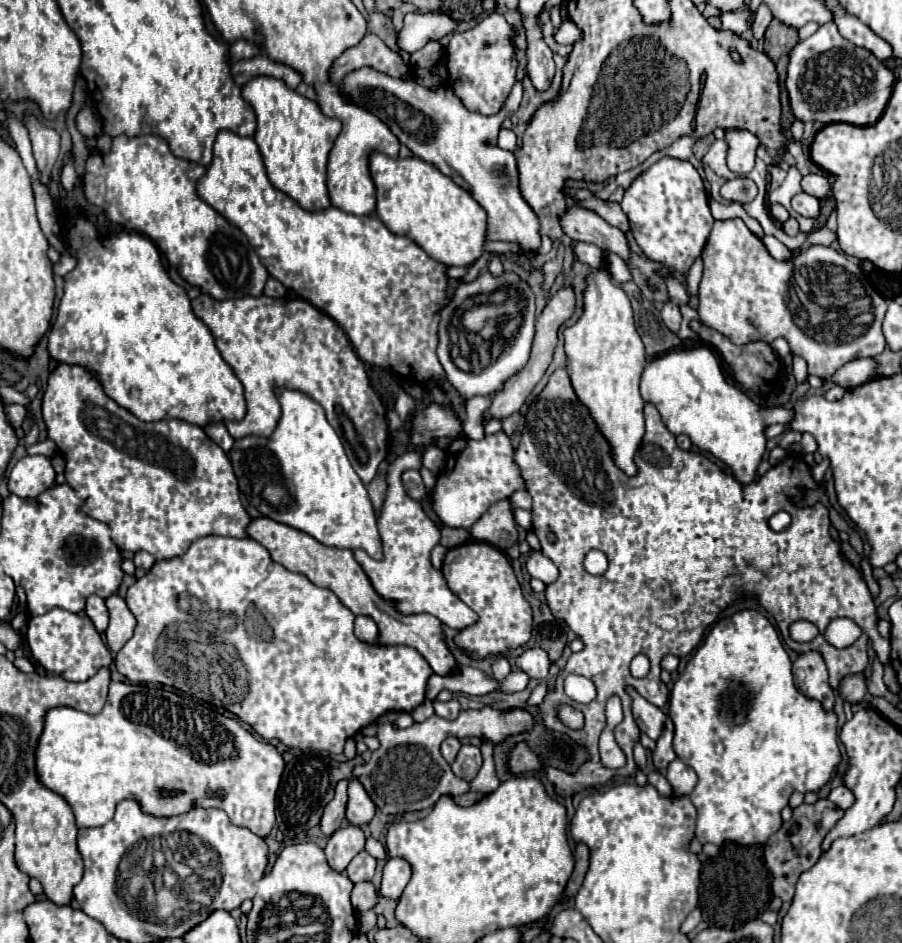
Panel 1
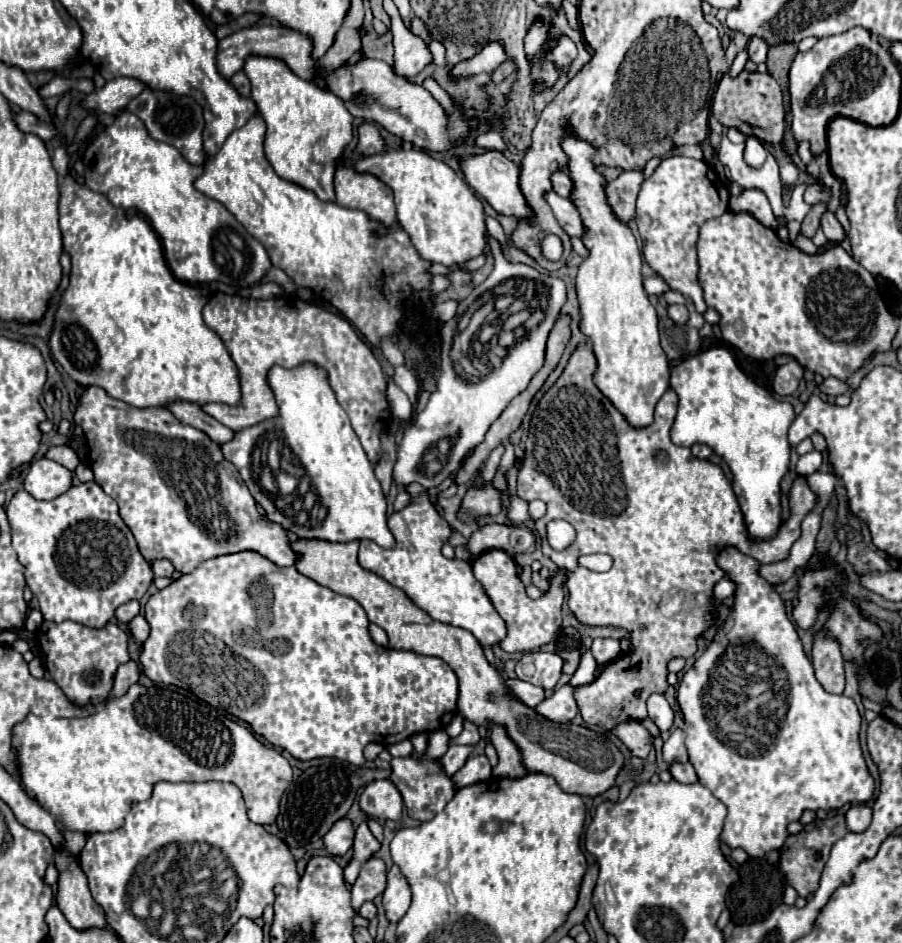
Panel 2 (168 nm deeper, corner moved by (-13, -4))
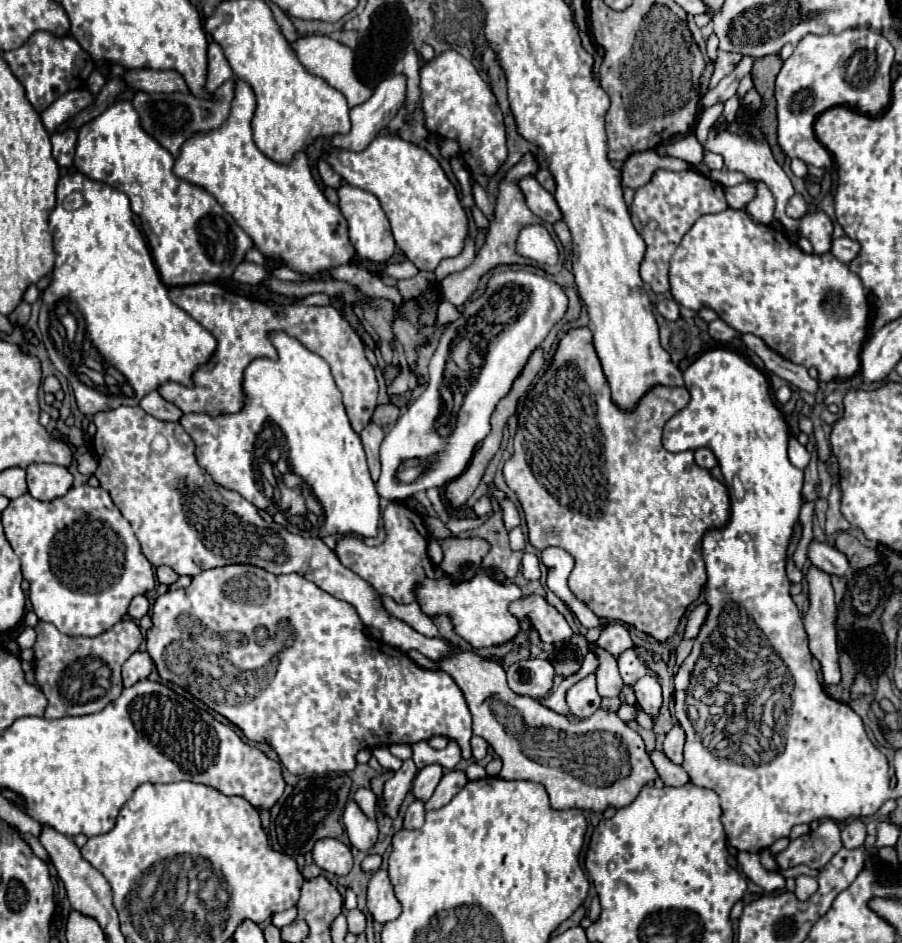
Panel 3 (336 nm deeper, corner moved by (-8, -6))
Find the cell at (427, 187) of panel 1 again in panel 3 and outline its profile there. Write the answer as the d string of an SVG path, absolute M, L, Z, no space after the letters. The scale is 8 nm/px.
M376 136L362 152L326 150L326 162L348 184L374 194L386 212L396 246L416 264L418 270L430 270L440 260L458 256L468 236L466 212L458 200L456 188L446 178L440 164L428 150L398 136Z

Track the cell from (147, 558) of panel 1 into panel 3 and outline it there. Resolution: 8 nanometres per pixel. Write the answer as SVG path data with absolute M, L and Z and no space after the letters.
M170 566L156 568L156 576L158 576L158 582L164 584L164 586L172 586L178 580L178 574Z

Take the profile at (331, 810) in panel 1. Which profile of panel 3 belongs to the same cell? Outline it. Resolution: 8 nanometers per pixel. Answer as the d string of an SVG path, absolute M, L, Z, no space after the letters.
M318 840L318 844L314 844L312 854L314 854L314 862L324 872L346 876L352 870L350 848L340 840Z

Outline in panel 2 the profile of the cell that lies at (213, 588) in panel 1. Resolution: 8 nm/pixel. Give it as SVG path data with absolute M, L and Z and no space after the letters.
M251 550L223 554L223 556L215 556L215 558L201 562L191 574L183 574L181 578L173 580L167 588L163 588L155 596L151 596L145 604L145 618L151 626L151 634L143 642L143 648L139 654L139 664L141 664L143 674L149 680L173 684L173 686L193 692L197 698L205 700L207 704L211 704L215 708L223 708L225 712L233 714L235 718L247 722L267 742L287 750L291 756L295 756L299 760L329 756L329 758L339 758L339 760L351 762L355 766L361 766L365 762L363 748L369 742L379 742L383 746L389 746L389 744L401 742L417 732L431 732L431 730L445 728L457 710L457 676L449 668L447 662L443 662L441 658L423 656L423 654L417 654L411 650L393 650L393 648L377 646L369 636L369 618L357 600L353 600L349 596L335 594L327 586L321 586L315 580L299 574L293 566L287 566L287 568L275 566L271 560L267 560L265 556L251 552Z

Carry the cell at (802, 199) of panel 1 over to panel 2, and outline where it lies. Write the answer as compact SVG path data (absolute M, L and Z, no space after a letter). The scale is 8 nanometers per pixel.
M825 210L823 216L821 216L821 230L825 232L825 236L831 240L831 242L841 242L845 238L845 232L839 224L839 220L835 218L835 214L831 210Z

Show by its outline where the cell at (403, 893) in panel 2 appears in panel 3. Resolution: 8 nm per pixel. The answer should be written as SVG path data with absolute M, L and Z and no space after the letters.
M384 868L376 870L368 882L366 906L372 914L372 918L380 924L396 920L402 912L402 906L398 904L398 900L394 896L394 888L392 888L392 884L388 880L388 872Z

